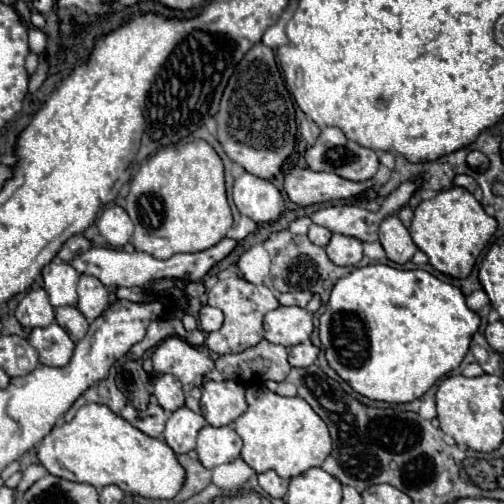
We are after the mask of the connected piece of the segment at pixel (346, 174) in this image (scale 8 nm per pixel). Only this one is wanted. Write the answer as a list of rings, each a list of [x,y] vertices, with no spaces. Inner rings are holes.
[[[324,128],[304,158],[314,172],[332,172],[354,182],[370,180],[380,166],[374,150],[348,140],[340,128]]]

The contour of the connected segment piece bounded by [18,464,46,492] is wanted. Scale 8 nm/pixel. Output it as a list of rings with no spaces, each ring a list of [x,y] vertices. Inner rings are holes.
[[[30,464],[30,466],[24,470],[24,478],[22,478],[22,482],[18,484],[18,492],[28,490],[28,486],[32,486],[32,482],[40,480],[44,474],[46,474],[46,468],[44,468],[42,464]]]

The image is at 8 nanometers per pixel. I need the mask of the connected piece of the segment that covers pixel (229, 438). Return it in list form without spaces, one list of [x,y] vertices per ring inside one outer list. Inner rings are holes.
[[[204,426],[198,432],[198,458],[206,468],[214,468],[240,458],[242,440],[232,426]]]

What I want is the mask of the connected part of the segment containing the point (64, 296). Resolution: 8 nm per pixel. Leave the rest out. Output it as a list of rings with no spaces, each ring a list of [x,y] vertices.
[[[50,262],[42,270],[44,288],[50,296],[50,304],[58,306],[74,306],[78,300],[76,286],[80,274],[68,262]]]

